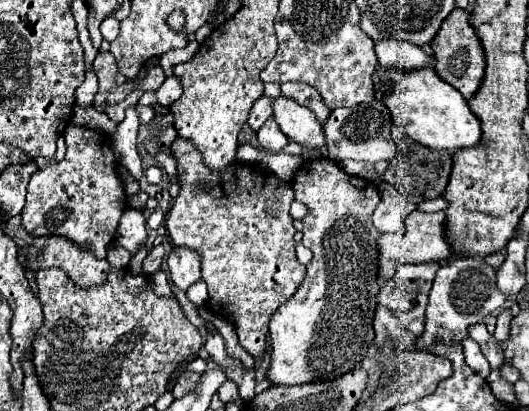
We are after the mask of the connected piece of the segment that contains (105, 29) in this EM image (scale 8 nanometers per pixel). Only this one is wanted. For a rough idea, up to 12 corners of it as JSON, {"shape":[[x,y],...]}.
{"shape":[[113,16],[101,22],[101,34],[107,42],[119,36],[119,22]]}

